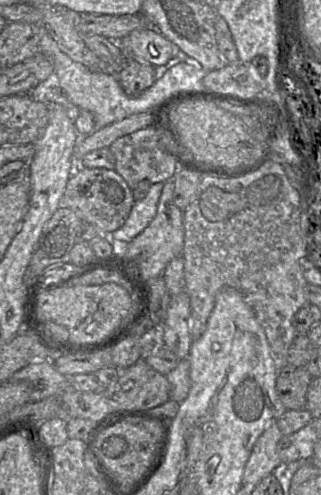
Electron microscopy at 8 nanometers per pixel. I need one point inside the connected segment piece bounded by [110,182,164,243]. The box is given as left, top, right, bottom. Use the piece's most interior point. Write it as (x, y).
(143, 211)

